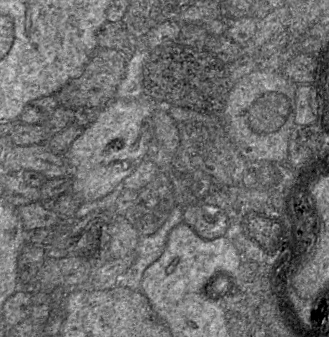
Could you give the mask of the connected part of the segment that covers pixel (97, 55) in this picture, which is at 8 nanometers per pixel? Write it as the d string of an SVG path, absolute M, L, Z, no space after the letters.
M97 48L92 54L84 72L64 85L56 96L59 105L76 109L78 107L103 108L115 95L126 69L127 57L115 48Z

